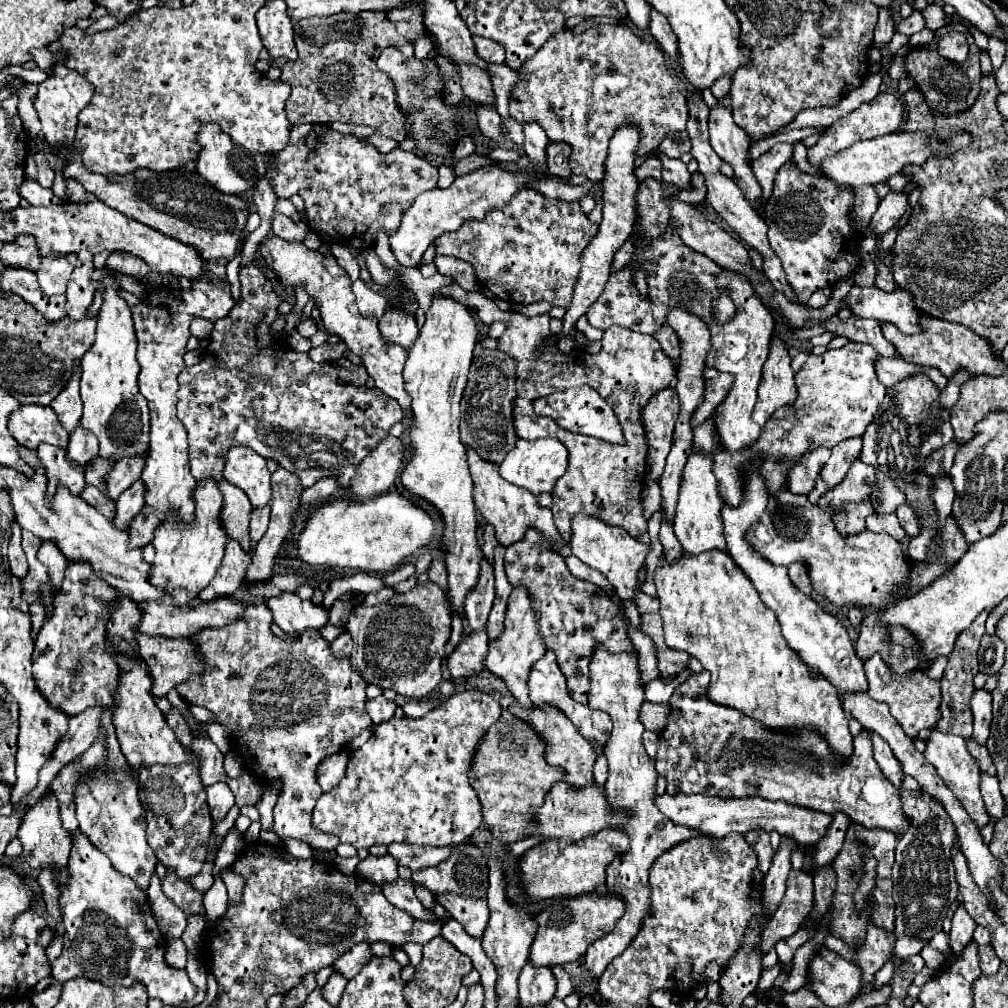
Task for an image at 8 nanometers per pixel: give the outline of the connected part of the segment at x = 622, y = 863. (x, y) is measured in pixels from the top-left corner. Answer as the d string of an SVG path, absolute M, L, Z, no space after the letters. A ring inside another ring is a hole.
M598 646L590 662L590 686L592 690L588 696L588 706L606 712L614 722L614 730L604 746L604 756L608 760L608 772L610 772L606 782L606 800L612 812L628 814L628 820L626 824L620 826L620 830L624 830L630 838L628 850L620 854L614 862L610 862L610 866L606 868L606 888L610 894L616 894L624 900L626 912L620 918L620 922L616 922L614 930L602 936L600 940L596 940L584 956L586 970L590 970L594 976L600 976L606 970L606 966L626 950L626 946L638 934L642 918L648 914L650 908L648 870L652 862L672 846L696 838L702 832L670 822L670 818L666 818L654 804L656 798L654 788L658 776L654 770L654 762L646 756L646 750L642 746L644 726L638 720L638 712L644 702L644 686L640 684L638 656L628 652L610 654L604 650L604 646Z

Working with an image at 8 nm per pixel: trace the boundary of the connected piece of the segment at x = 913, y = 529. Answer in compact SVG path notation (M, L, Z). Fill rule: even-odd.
M900 504L898 510L896 510L896 516L898 516L900 526L904 528L904 532L908 536L918 536L920 534L920 524L918 524L918 518L916 518L914 510L910 508L910 504Z

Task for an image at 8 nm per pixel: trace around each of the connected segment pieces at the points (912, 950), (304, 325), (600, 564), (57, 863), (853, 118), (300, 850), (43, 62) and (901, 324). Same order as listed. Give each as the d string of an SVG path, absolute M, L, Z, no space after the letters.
M898 938L898 940L896 940L896 954L900 954L900 958L914 956L914 954L920 954L920 952L922 952L922 948L924 948L926 944L928 944L928 942L922 942L922 940Z
M298 320L298 322L296 322L296 330L298 330L302 336L310 338L310 336L314 336L314 332L318 330L318 324L316 324L314 320Z
M576 514L574 522L572 522L570 548L572 548L572 554L576 558L580 558L584 564L588 564L594 570L600 570L622 600L634 598L634 588L638 586L636 574L638 574L640 566L644 564L644 558L650 550L648 544L634 540L630 534L626 534L626 530L622 530L618 526L598 522L598 518L592 518L586 514Z
M42 796L34 808L26 810L26 816L22 818L22 826L18 832L18 840L22 842L22 858L30 864L34 870L42 868L64 868L72 850L72 838L70 832L62 828L62 820L58 814L58 802L54 796Z
M880 92L874 100L870 102L864 102L860 108L856 108L854 112L850 112L848 116L840 118L838 122L834 122L822 136L820 140L808 148L808 162L814 166L814 168L820 168L820 162L822 158L830 156L830 154L838 154L840 150L852 146L854 142L858 140L866 140L866 138L876 138L876 136L884 136L884 134L890 134L890 132L896 132L900 128L904 120L904 104L900 98L892 96L892 94L886 94L886 92Z
M282 840L284 848L294 856L294 858L310 858L314 856L314 850L310 846L306 846L306 842L298 842L298 840Z
M48 46L31 50L31 54L36 65L44 72L48 72L50 76L54 64L52 64L52 52L48 52Z
M852 286L844 298L850 312L858 318L874 318L880 322L890 322L904 334L922 332L918 326L920 310L914 306L912 296L906 290L896 288L894 292L862 286Z

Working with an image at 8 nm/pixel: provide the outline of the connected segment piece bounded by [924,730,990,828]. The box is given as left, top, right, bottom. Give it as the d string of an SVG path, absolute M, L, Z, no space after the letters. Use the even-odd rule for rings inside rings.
M932 730L932 736L926 742L924 758L936 768L938 776L952 790L952 794L962 802L964 810L968 810L970 818L978 824L978 828L984 828L990 822L990 816L986 814L986 806L982 802L982 794L980 794L980 770L978 770L978 762L974 762L974 758L970 756L966 740L962 736L942 734L938 730Z

